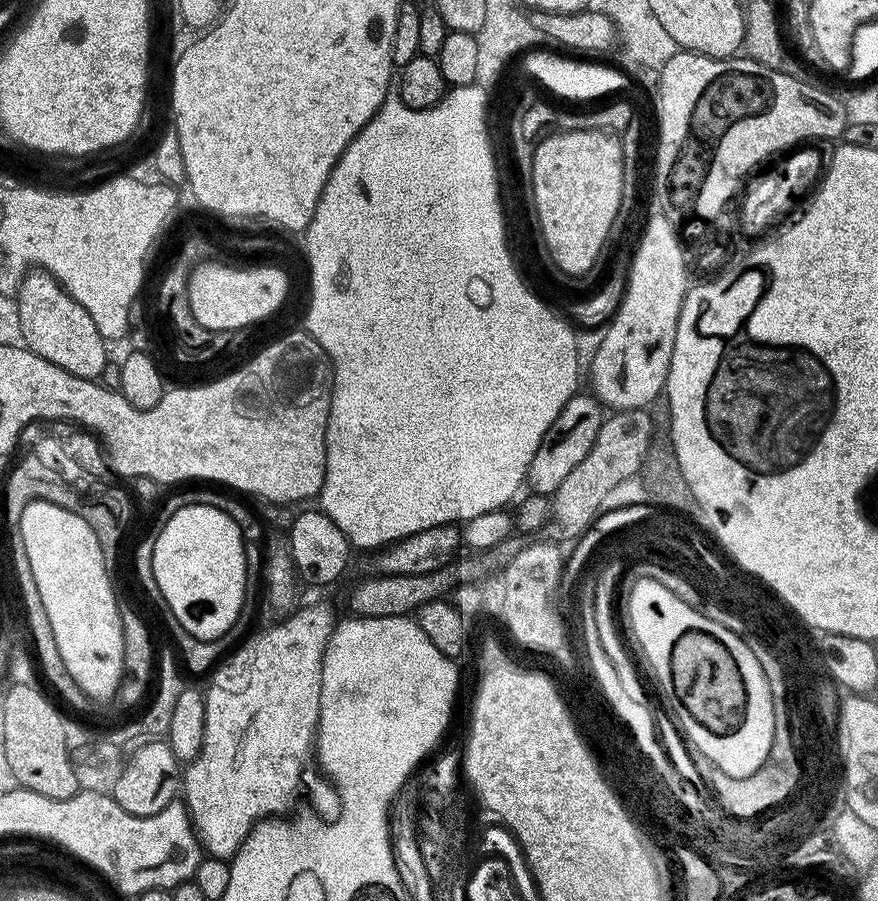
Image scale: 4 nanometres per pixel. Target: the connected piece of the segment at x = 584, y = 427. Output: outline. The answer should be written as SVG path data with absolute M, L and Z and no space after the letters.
M577 394L562 406L558 418L554 418L554 426L542 438L538 450L534 450L534 458L530 458L526 484L535 495L551 497L552 493L562 486L562 481L578 467L578 462L590 454L594 446L594 438L598 438L598 430L602 430L606 419L605 405L595 395Z

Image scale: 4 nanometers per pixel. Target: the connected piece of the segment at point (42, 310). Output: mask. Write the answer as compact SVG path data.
M43 270L29 271L23 282L20 283L20 287L16 289L14 299L18 306L18 319L22 322L23 347L46 358L46 362L54 362L54 366L62 366L62 370L66 370L78 378L96 380L103 377L104 367L110 363L109 345L98 330L98 326L94 326L94 318L90 318L90 314L86 314L82 305L74 302L72 295L50 273Z

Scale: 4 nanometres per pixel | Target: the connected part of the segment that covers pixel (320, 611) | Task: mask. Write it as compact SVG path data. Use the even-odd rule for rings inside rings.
M308 604L297 607L292 615L286 617L280 624L273 624L263 629L261 636L249 635L239 646L227 653L226 659L211 673L212 681L204 692L204 737L200 753L193 760L187 761L182 772L182 800L188 805L188 813L192 816L192 824L196 835L200 837L203 851L210 856L231 858L242 846L242 842L250 834L255 824L262 820L279 817L292 804L296 791L300 788L300 779L308 768L308 763L314 760L314 745L316 742L316 727L320 725L320 695L322 694L322 666L324 651L338 623L338 616L332 613L328 604Z

